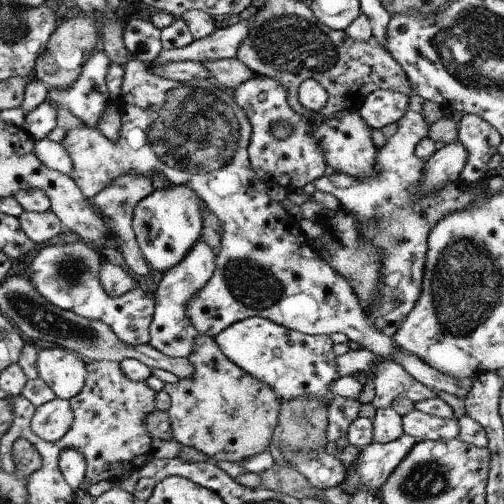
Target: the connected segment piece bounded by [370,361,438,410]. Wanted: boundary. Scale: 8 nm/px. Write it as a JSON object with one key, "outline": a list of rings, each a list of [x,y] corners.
{"outline":[[[394,361],[379,363],[370,374],[375,386],[372,406],[375,410],[391,406],[394,398],[404,396],[414,403],[438,397],[437,391],[420,384],[401,364]]]}

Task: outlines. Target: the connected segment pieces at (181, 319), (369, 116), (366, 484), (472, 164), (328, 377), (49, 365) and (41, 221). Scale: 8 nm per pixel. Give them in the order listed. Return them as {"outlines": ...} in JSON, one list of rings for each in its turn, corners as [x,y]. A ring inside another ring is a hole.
{"outlines":[[[[198,239],[186,256],[175,267],[169,268],[162,277],[154,293],[155,311],[149,326],[151,339],[149,343],[157,351],[169,357],[186,357],[191,355],[195,338],[200,335],[185,315],[187,304],[192,297],[210,280],[216,265],[216,250]]],[[[388,89],[372,91],[362,103],[361,117],[371,128],[384,128],[397,123],[407,112],[410,106],[410,96]]],[[[402,433],[400,438],[389,443],[372,442],[357,456],[357,461],[347,470],[342,484],[344,492],[352,494],[356,489],[368,489],[376,496],[391,472],[404,460],[417,440]]],[[[464,113],[461,121],[457,125],[458,140],[466,147],[468,158],[466,166],[459,174],[460,180],[466,185],[482,183],[488,174],[488,162],[494,154],[498,153],[499,144],[503,141],[501,134],[489,122],[486,122],[481,116]]],[[[250,317],[231,324],[219,332],[214,340],[233,363],[267,384],[282,401],[312,397],[329,406],[336,396],[330,390],[330,383],[340,376],[335,363],[337,356],[332,349],[334,342],[329,335],[307,335],[264,317]]],[[[39,345],[37,369],[39,377],[59,399],[74,398],[85,385],[87,361],[74,351]]],[[[51,208],[41,213],[24,211],[18,220],[26,236],[36,244],[44,244],[52,240],[63,229],[61,220]]]]}

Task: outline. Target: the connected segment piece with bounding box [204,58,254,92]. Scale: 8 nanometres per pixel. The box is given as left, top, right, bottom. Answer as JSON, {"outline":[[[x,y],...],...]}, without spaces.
{"outline":[[[237,58],[208,61],[204,64],[218,84],[231,92],[254,77],[253,72]]]}

